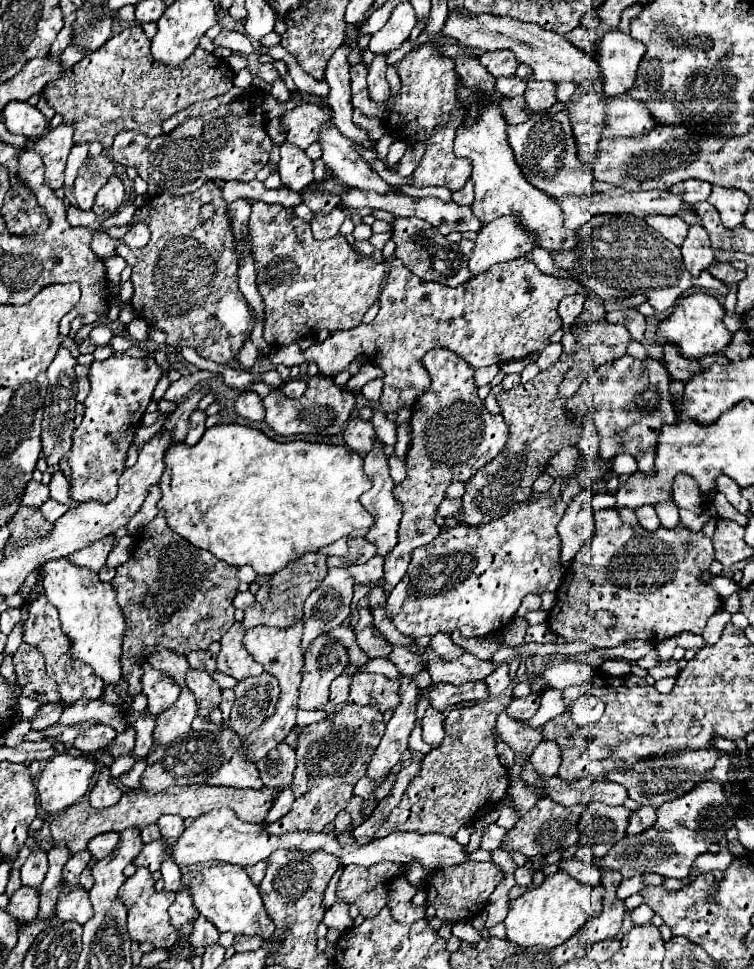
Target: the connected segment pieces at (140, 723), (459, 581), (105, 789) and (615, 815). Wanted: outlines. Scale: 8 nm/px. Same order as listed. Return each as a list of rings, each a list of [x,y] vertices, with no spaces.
[[[139,717],[133,727],[137,729],[137,743],[133,749],[135,757],[145,759],[151,745],[153,745],[153,729],[155,729],[155,719],[153,717]]]
[[[595,457],[585,459],[581,463],[581,469],[577,475],[573,475],[565,485],[561,487],[559,499],[553,499],[549,491],[541,493],[539,501],[523,501],[515,503],[511,511],[503,519],[495,519],[483,527],[451,527],[447,531],[441,531],[439,539],[433,539],[431,543],[419,547],[413,551],[411,565],[407,569],[407,575],[397,583],[397,587],[387,597],[387,613],[391,615],[395,627],[401,633],[407,633],[411,637],[423,637],[423,635],[437,635],[437,633],[453,633],[459,629],[463,637],[485,637],[491,633],[501,633],[505,625],[515,617],[521,599],[527,593],[545,593],[545,591],[557,591],[561,585],[561,579],[565,575],[565,569],[559,563],[559,551],[561,551],[561,539],[557,535],[557,523],[561,521],[569,501],[583,489],[593,487],[597,481],[605,479],[613,471],[613,465],[609,459]]]
[[[103,769],[97,773],[97,787],[89,793],[89,805],[93,809],[107,809],[115,803],[119,803],[121,799],[121,789],[111,783],[111,775],[109,775],[109,769]]]
[[[589,803],[579,821],[581,845],[589,845],[595,857],[603,857],[611,845],[625,837],[629,809],[609,807],[605,803]]]

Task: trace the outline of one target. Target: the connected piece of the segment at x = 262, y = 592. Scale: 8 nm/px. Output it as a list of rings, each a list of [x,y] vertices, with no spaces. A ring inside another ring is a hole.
[[[307,553],[303,557],[299,557],[297,561],[289,563],[279,572],[275,573],[269,583],[263,583],[261,589],[257,591],[257,601],[251,609],[245,611],[245,619],[243,619],[243,627],[251,629],[255,625],[273,625],[273,627],[291,627],[291,623],[295,623],[295,619],[303,617],[303,603],[307,599],[307,595],[319,587],[319,583],[325,579],[327,575],[327,563],[325,563],[325,555],[323,553]]]

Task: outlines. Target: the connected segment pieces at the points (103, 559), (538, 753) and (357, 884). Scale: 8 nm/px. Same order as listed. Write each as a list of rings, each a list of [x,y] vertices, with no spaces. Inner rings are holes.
[[[111,535],[107,539],[101,539],[99,543],[91,543],[91,545],[79,549],[79,551],[75,551],[69,559],[75,565],[83,565],[83,567],[89,567],[91,571],[99,571],[99,569],[107,567],[107,557],[109,557],[113,545],[115,545],[115,535]]]
[[[541,741],[539,747],[535,747],[531,755],[531,763],[535,771],[539,771],[543,777],[551,777],[557,773],[561,765],[561,749],[553,741]]]
[[[381,863],[381,865],[373,865],[373,867],[359,867],[359,865],[349,865],[345,867],[341,879],[339,879],[339,887],[337,887],[337,897],[357,905],[359,913],[363,917],[375,917],[383,907],[389,907],[393,917],[399,923],[413,923],[425,917],[425,909],[427,905],[411,905],[411,899],[415,895],[417,887],[411,887],[411,883],[407,883],[407,867],[403,865],[395,865],[395,863]]]

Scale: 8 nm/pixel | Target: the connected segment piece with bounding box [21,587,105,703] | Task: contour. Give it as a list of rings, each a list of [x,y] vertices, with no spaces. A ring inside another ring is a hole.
[[[33,587],[31,595],[31,605],[29,605],[29,615],[23,621],[23,641],[41,649],[45,653],[47,661],[47,673],[57,681],[57,689],[61,695],[63,703],[75,703],[75,699],[99,699],[105,691],[103,679],[99,679],[91,667],[83,665],[81,661],[71,657],[71,639],[63,633],[57,609],[47,601],[45,593],[37,593],[37,587]]]

